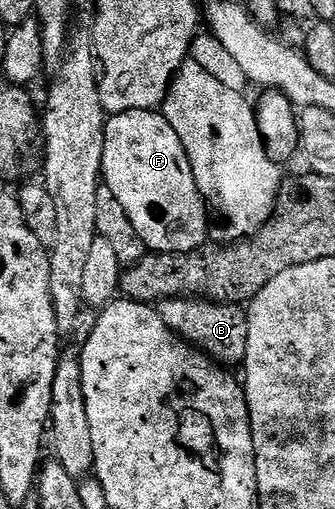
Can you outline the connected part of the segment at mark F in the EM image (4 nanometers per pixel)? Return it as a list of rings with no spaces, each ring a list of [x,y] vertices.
[[[131,110],[106,119],[101,174],[104,187],[119,198],[127,218],[131,218],[131,226],[135,226],[150,253],[183,254],[206,243],[207,201],[197,188],[179,134],[175,134],[171,122],[160,111]]]

